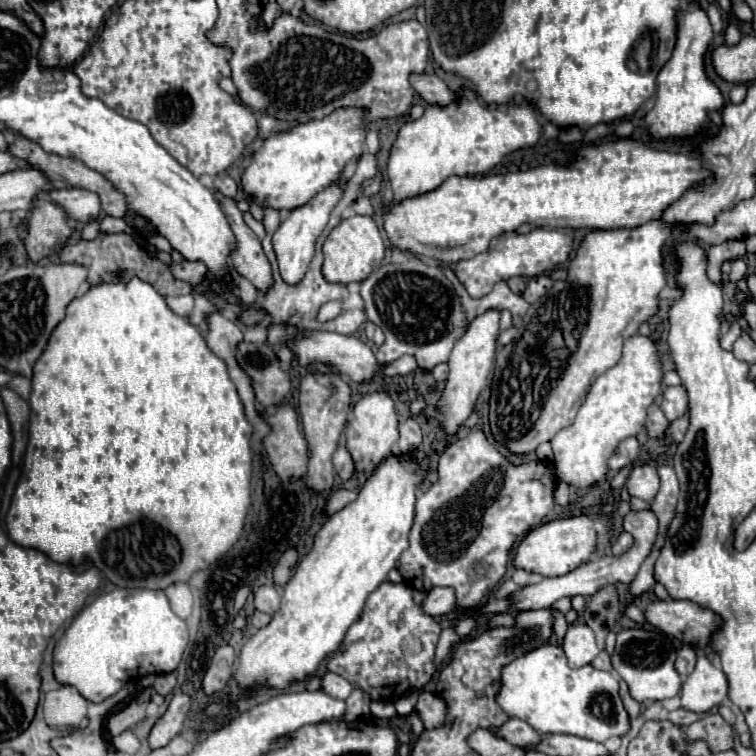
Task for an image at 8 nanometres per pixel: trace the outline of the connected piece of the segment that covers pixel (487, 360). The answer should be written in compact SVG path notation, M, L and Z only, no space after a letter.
M488 311L480 317L476 317L468 331L460 337L460 341L454 345L454 351L450 355L450 375L446 381L446 387L442 391L442 397L436 403L436 421L442 425L442 429L448 435L456 435L458 429L466 423L466 419L474 413L478 395L486 387L488 375L494 367L494 351L496 351L496 337L498 337L498 311Z

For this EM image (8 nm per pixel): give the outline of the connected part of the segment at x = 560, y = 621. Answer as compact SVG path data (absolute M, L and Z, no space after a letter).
M552 611L552 615L554 615L554 633L556 633L556 639L558 639L558 645L562 645L562 637L566 635L568 623L566 623L566 619L560 611Z

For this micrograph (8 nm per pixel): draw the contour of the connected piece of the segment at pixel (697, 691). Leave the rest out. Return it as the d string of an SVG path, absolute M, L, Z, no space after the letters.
M706 655L698 657L698 663L690 677L684 681L680 697L682 707L688 711L704 713L720 705L728 695L728 679L720 667L716 667Z

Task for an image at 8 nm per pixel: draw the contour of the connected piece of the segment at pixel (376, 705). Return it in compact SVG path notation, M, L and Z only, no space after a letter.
M372 701L370 712L375 718L391 719L397 716L394 704L392 702Z

